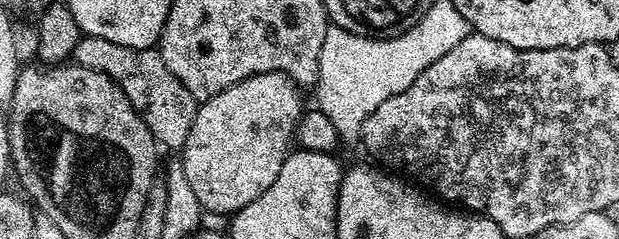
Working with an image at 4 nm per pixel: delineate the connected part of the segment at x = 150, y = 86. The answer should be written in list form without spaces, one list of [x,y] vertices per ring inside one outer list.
[[[81,34],[78,45],[72,50],[71,62],[79,67],[101,71],[110,76],[126,93],[130,105],[146,121],[150,133],[156,138],[161,148],[183,148],[186,137],[190,137],[190,125],[194,125],[198,100],[166,69],[166,61],[162,61],[159,50],[147,47],[134,49],[126,45],[114,45],[114,41],[106,41],[106,37],[94,37]]]

